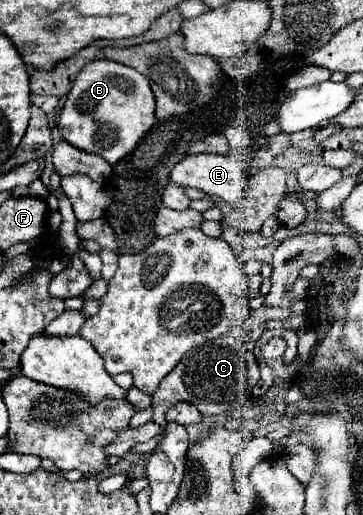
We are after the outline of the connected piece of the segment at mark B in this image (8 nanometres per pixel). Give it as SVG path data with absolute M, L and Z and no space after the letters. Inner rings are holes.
M96 58L78 74L62 108L58 128L62 138L72 146L98 154L114 164L136 148L154 122L154 94L148 80L130 66Z

